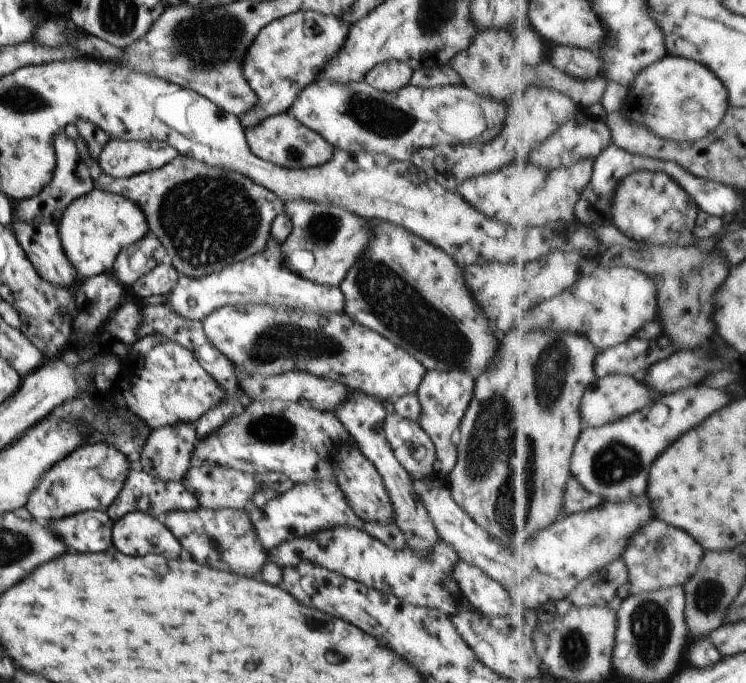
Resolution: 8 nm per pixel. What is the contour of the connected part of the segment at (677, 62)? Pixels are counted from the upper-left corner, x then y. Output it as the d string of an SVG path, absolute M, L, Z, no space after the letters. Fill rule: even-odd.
M669 54L638 76L636 84L628 89L622 112L636 126L646 126L664 139L696 142L718 130L730 105L730 90L710 67L694 58Z

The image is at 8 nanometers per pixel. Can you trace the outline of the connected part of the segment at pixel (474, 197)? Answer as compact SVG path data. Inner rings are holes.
M594 160L560 167L552 174L539 168L532 172L530 167L511 164L496 172L468 178L456 191L476 210L511 226L541 226L558 220L572 222L578 219L578 202L592 182L594 172Z

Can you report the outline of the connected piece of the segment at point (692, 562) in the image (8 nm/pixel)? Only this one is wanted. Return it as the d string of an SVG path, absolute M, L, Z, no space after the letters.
M657 518L636 534L623 559L629 566L634 593L641 593L685 586L699 572L706 554L707 550L703 544L700 544L692 534Z

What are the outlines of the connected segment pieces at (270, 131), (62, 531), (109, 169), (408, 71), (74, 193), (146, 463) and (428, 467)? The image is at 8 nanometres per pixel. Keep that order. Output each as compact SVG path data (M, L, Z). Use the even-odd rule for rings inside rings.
M289 111L268 116L258 126L243 130L243 134L248 141L248 146L252 150L252 154L287 169L304 169L308 168L308 166L322 166L334 154L332 144L328 144L319 132L314 132L308 126L304 126L302 122L296 120L294 115Z
M86 511L74 516L48 520L50 530L64 542L66 548L78 552L102 552L113 546L113 522L102 511Z
M111 138L102 148L98 162L102 172L112 178L132 178L162 168L176 156L180 156L180 152L166 142Z
M384 62L377 64L366 74L366 81L372 88L382 92L396 92L404 88L411 79L413 70L404 62Z
M60 132L53 142L53 150L54 156L56 156L56 166L50 184L44 186L38 196L11 202L14 218L20 222L28 222L28 224L32 224L32 222L48 222L48 224L58 225L68 205L80 198L80 196L86 196L94 189L92 176L90 176L90 165L80 160L78 146L76 146L74 140L68 138L65 132Z
M174 424L154 430L140 452L140 468L164 482L181 481L192 467L197 443L193 424Z
M398 413L388 414L384 433L394 456L413 479L429 477L436 460L435 444L424 429Z

